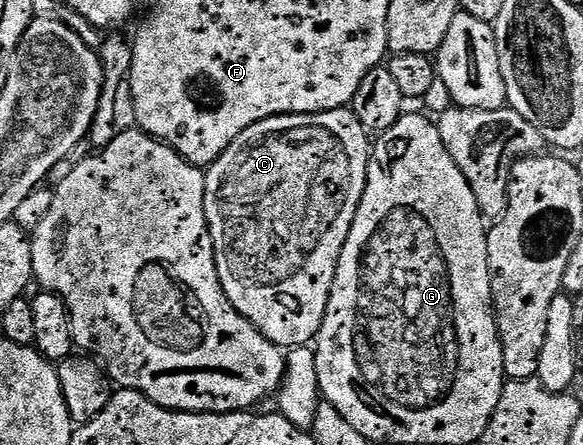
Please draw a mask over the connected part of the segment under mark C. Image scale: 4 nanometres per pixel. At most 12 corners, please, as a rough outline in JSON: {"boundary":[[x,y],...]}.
{"boundary":[[351,108],[250,126],[207,166],[228,301],[315,342],[368,182]]}

